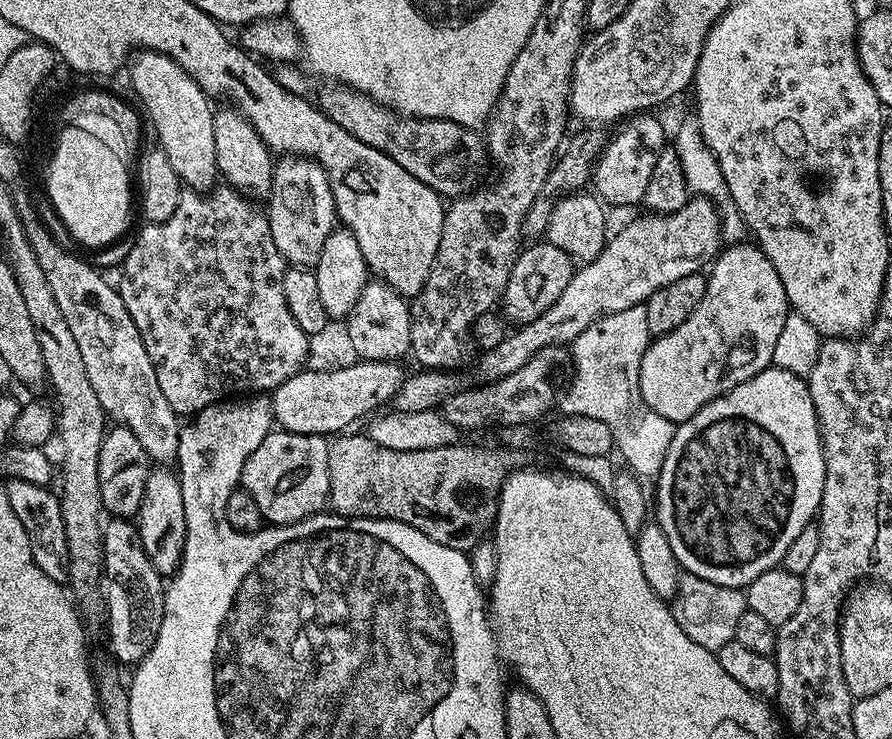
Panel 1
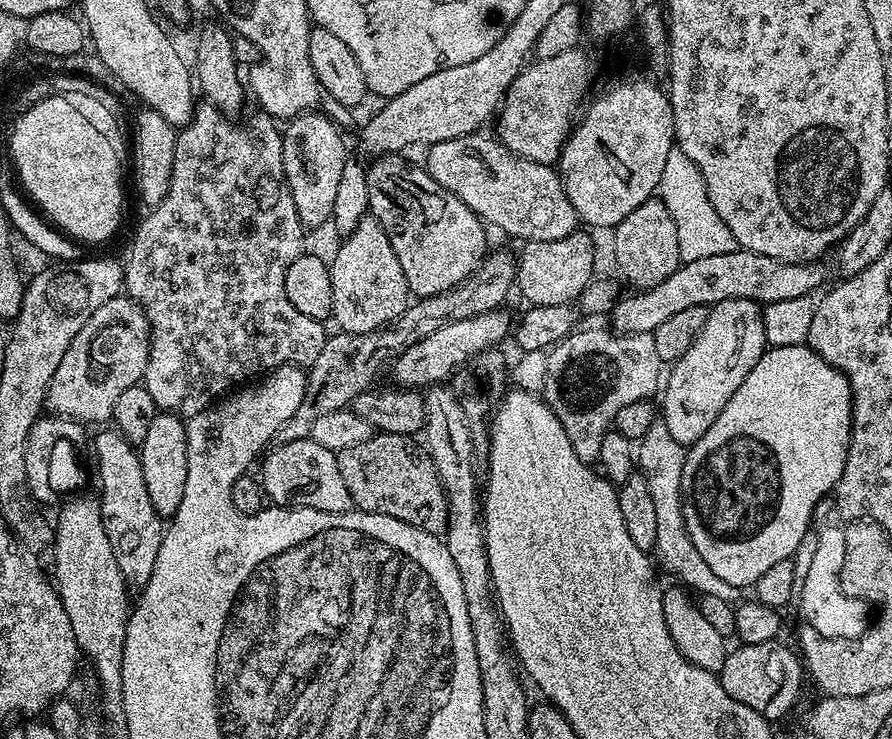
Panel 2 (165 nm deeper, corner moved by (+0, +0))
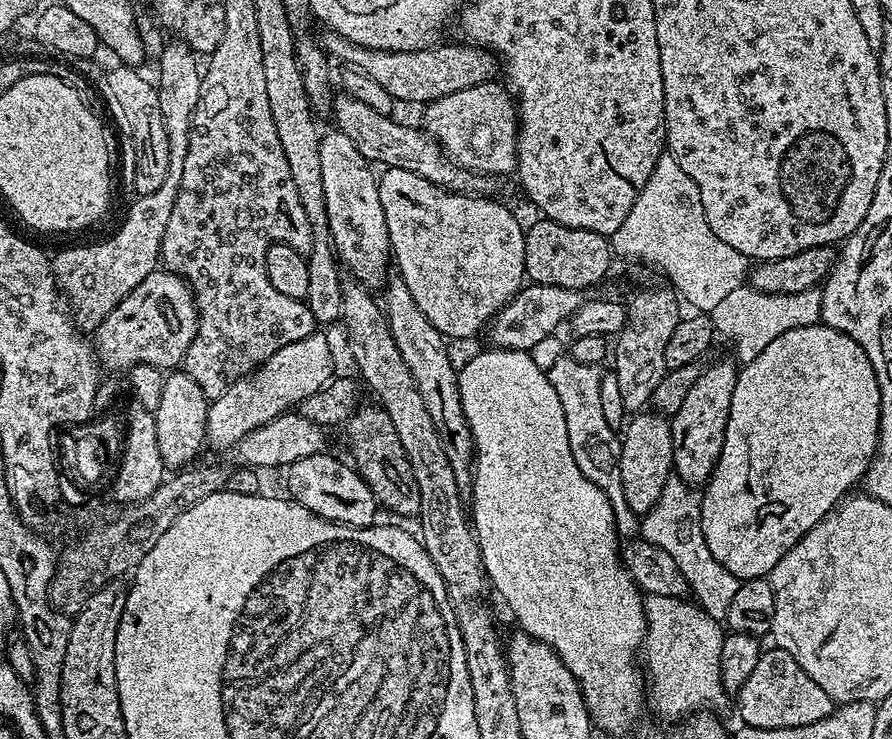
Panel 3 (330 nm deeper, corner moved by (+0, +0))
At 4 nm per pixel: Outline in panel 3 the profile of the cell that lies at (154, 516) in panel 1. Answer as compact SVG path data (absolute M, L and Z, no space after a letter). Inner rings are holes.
M172 370L164 377L162 399L158 402L156 425L158 426L158 450L162 453L165 469L183 470L193 463L200 447L208 440L208 405L210 401L202 394L202 386L194 382L183 370Z

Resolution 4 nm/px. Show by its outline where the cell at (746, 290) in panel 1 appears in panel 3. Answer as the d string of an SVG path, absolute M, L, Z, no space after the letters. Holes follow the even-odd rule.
M731 359L720 360L717 364L705 367L701 371L698 382L690 386L690 394L686 394L680 409L670 417L672 425L672 470L674 475L682 482L693 486L707 484L712 476L714 466L718 462L718 454L722 454L722 442L726 438L726 422L730 418L730 398L734 398L736 385L737 365Z

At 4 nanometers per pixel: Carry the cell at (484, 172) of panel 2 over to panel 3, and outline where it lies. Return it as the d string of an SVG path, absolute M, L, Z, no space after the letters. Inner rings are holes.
M347 94L337 95L333 99L330 115L336 119L335 131L346 134L346 138L350 138L354 146L358 146L358 154L362 154L373 165L384 164L385 169L410 170L412 176L422 178L425 184L437 184L440 188L447 188L449 192L484 194L489 191L489 177L454 163L444 153L443 146L429 132L425 132L423 127L411 128L408 124L399 124L396 118L378 114L378 110L374 110L366 102L355 100Z

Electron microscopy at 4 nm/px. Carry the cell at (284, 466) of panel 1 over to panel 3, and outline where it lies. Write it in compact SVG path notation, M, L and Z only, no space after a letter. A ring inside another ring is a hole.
M325 450L310 454L310 458L298 458L298 462L287 465L287 495L315 516L329 520L331 524L345 524L351 528L372 527L378 520L378 505L370 486L366 486L351 463L343 464L338 457L331 456L330 452Z

